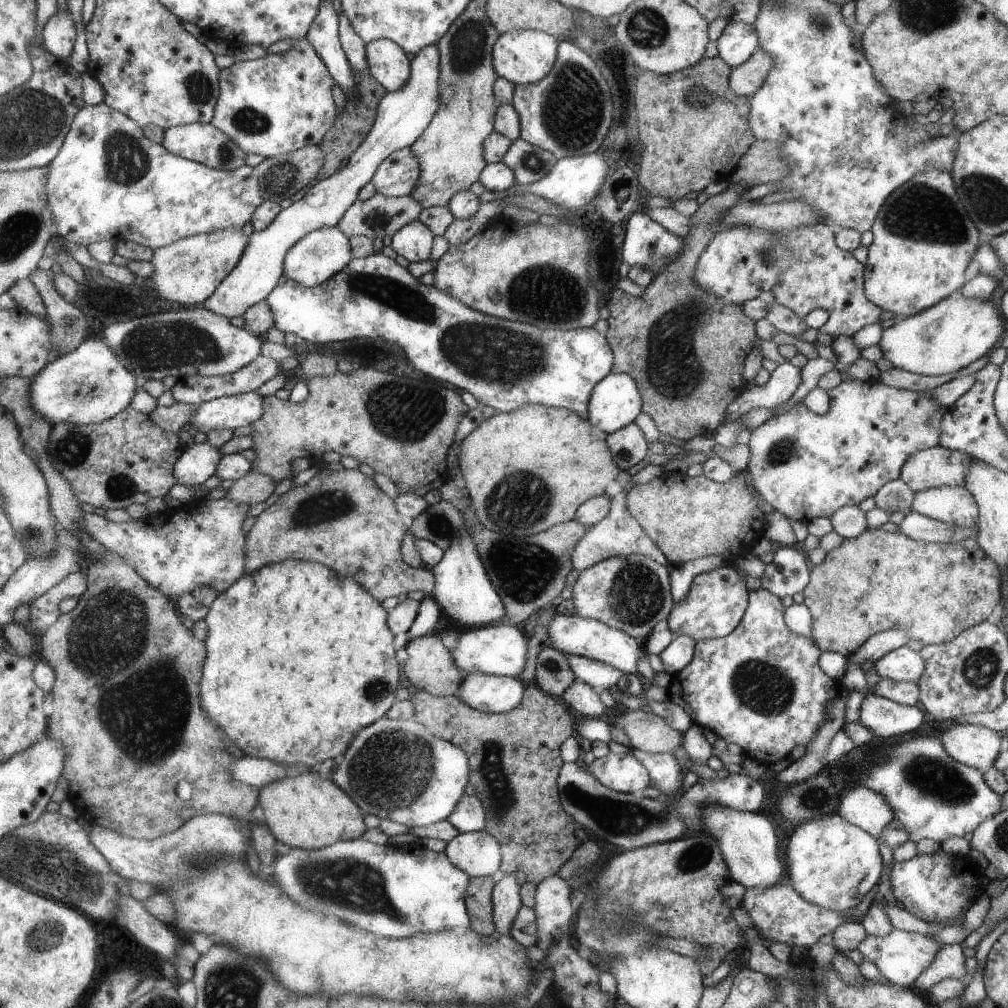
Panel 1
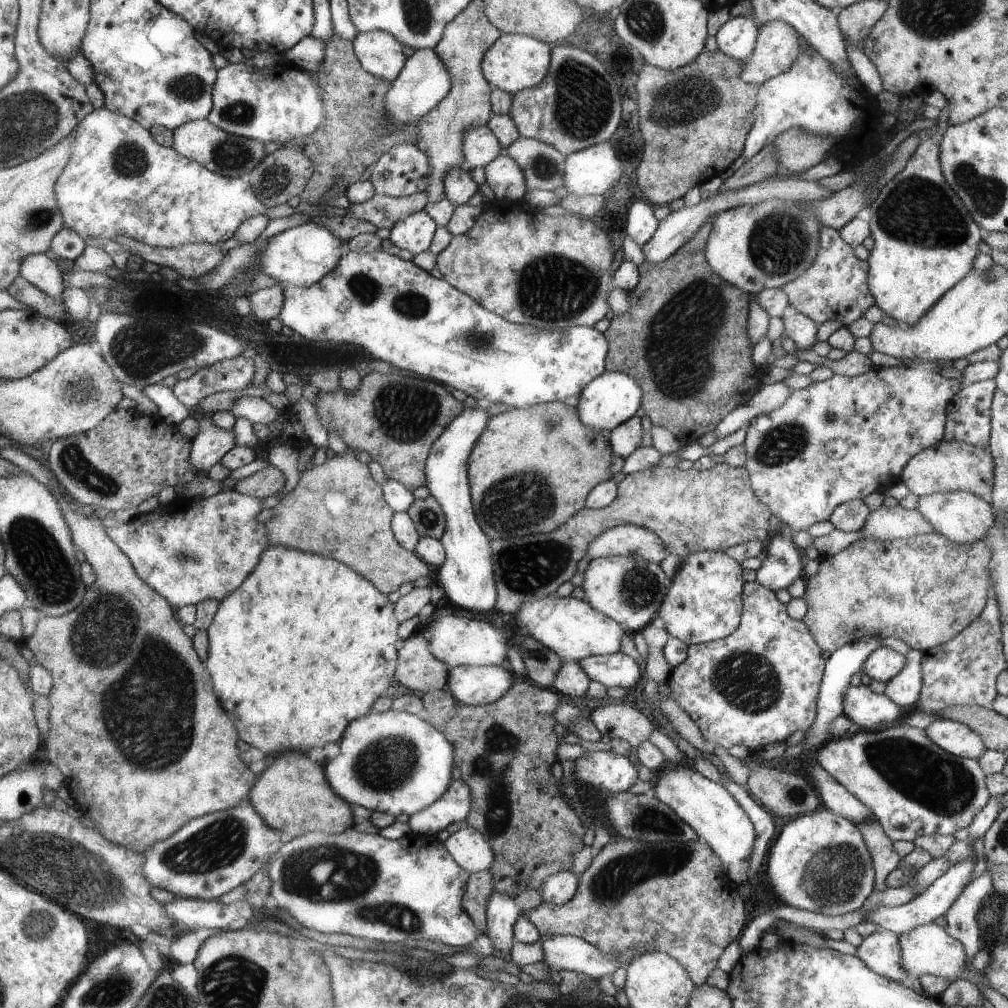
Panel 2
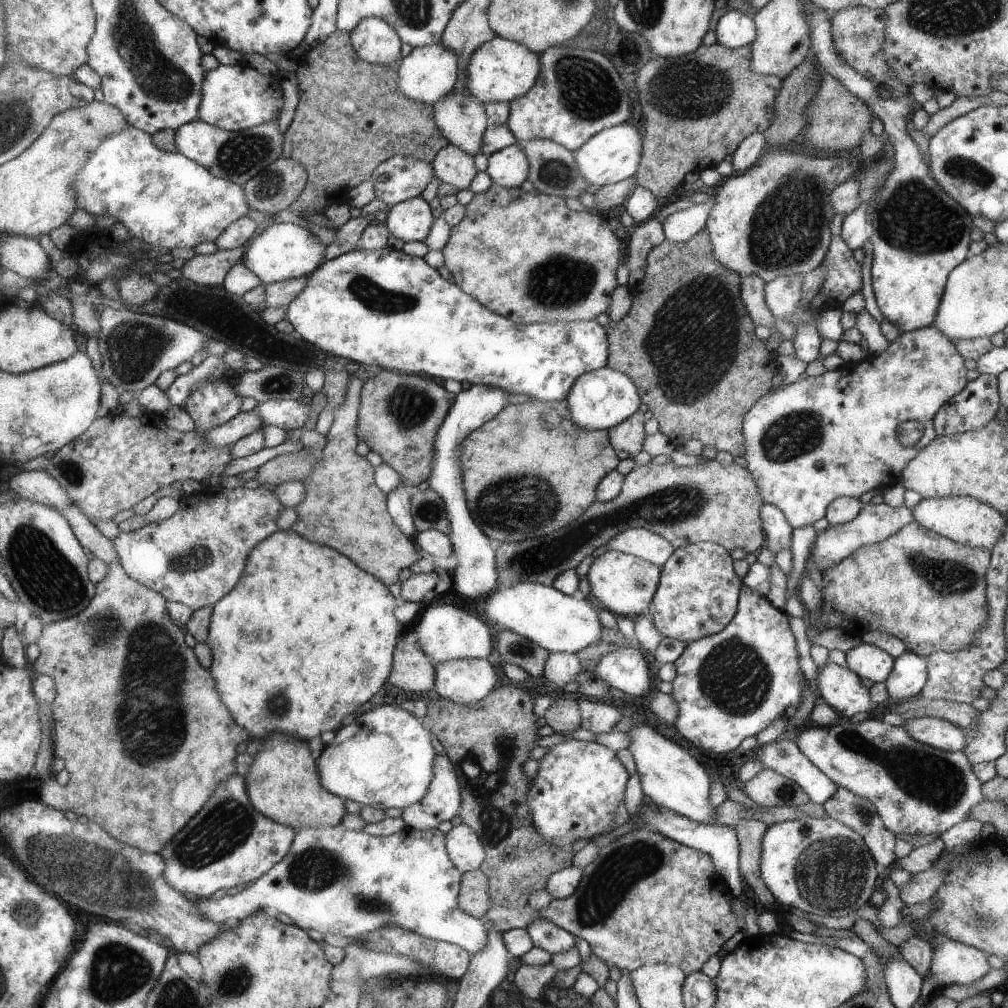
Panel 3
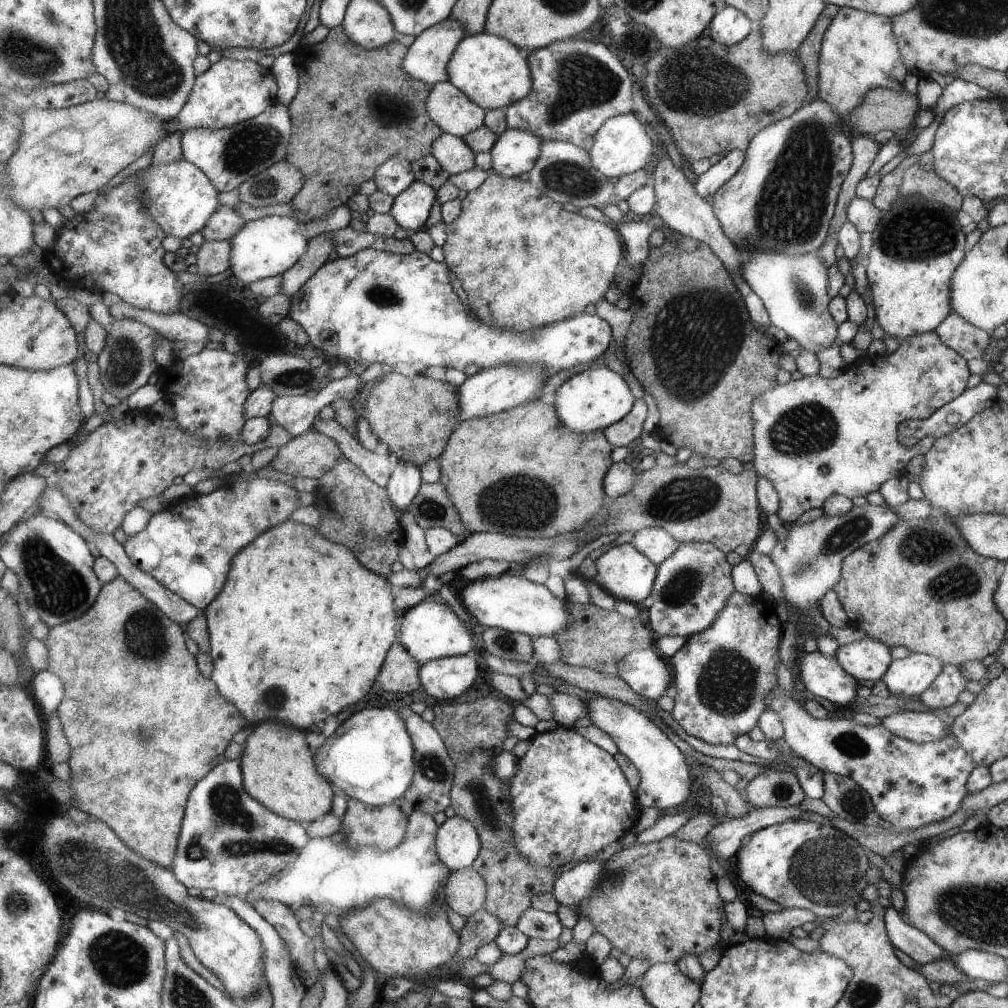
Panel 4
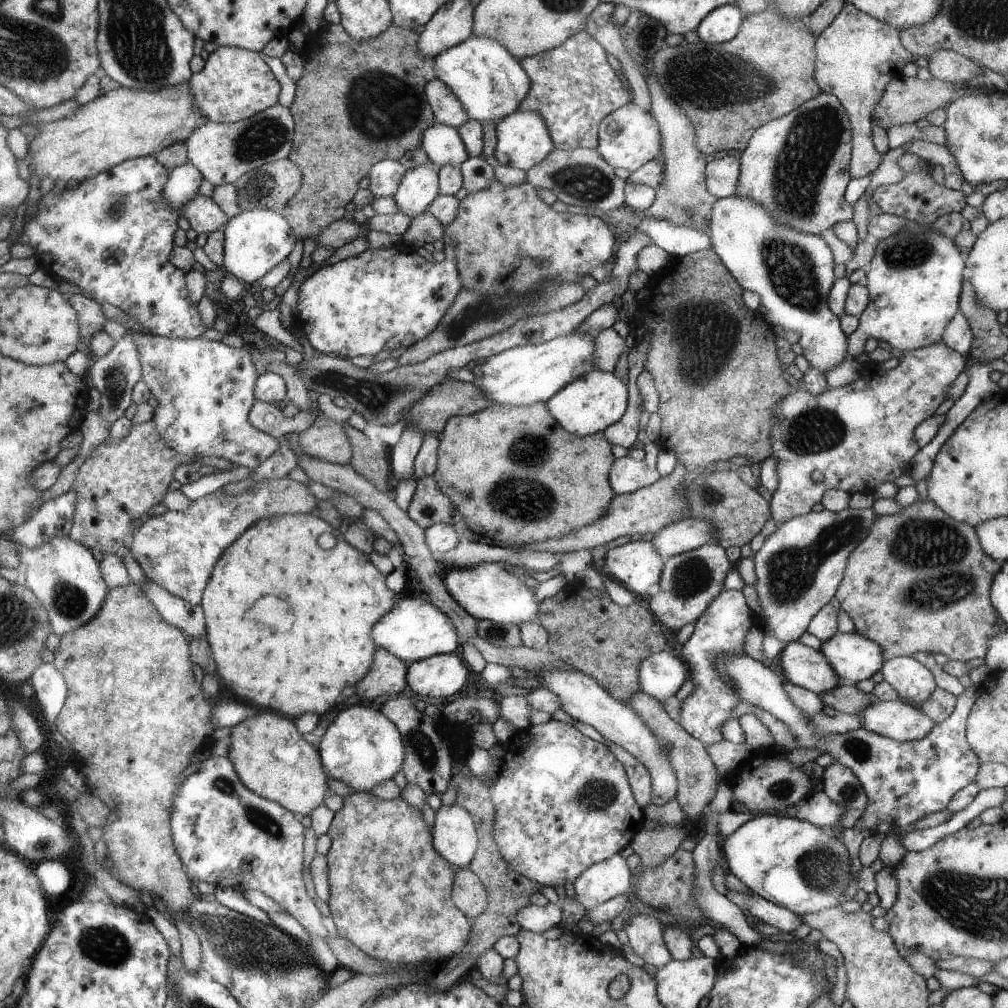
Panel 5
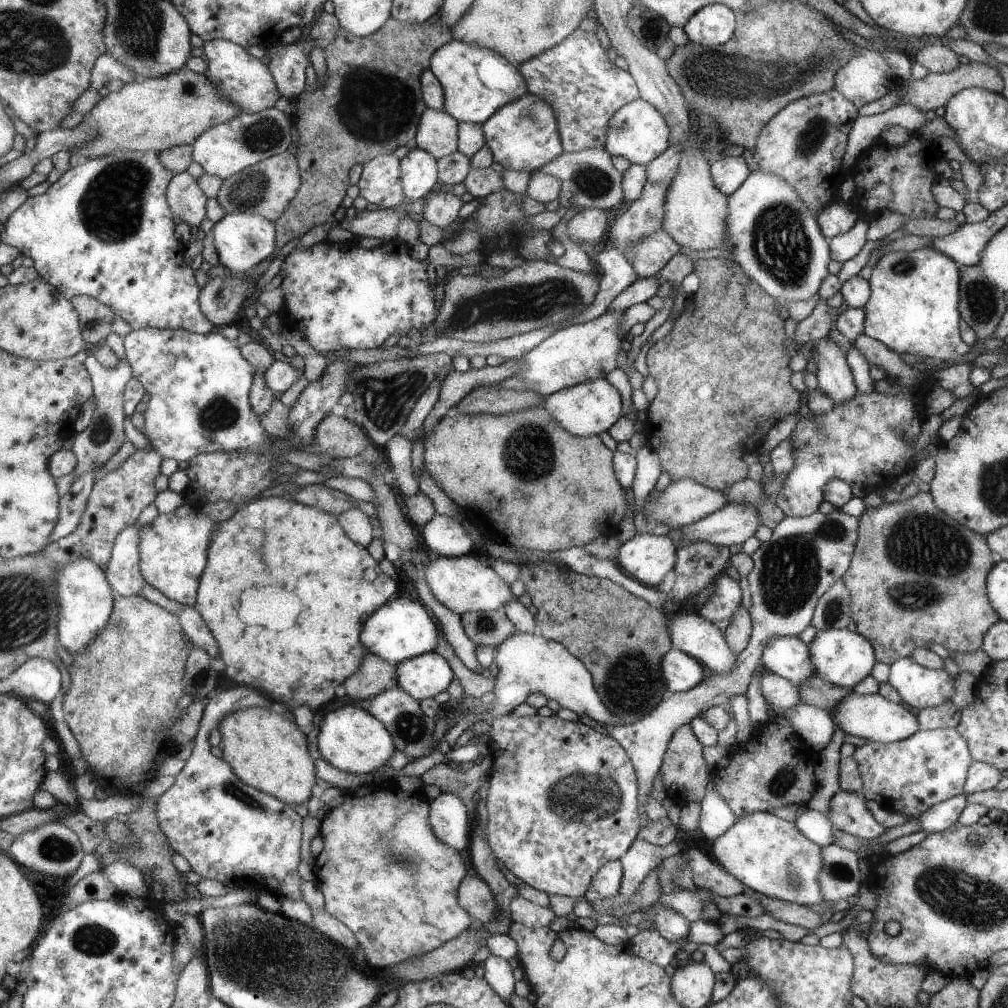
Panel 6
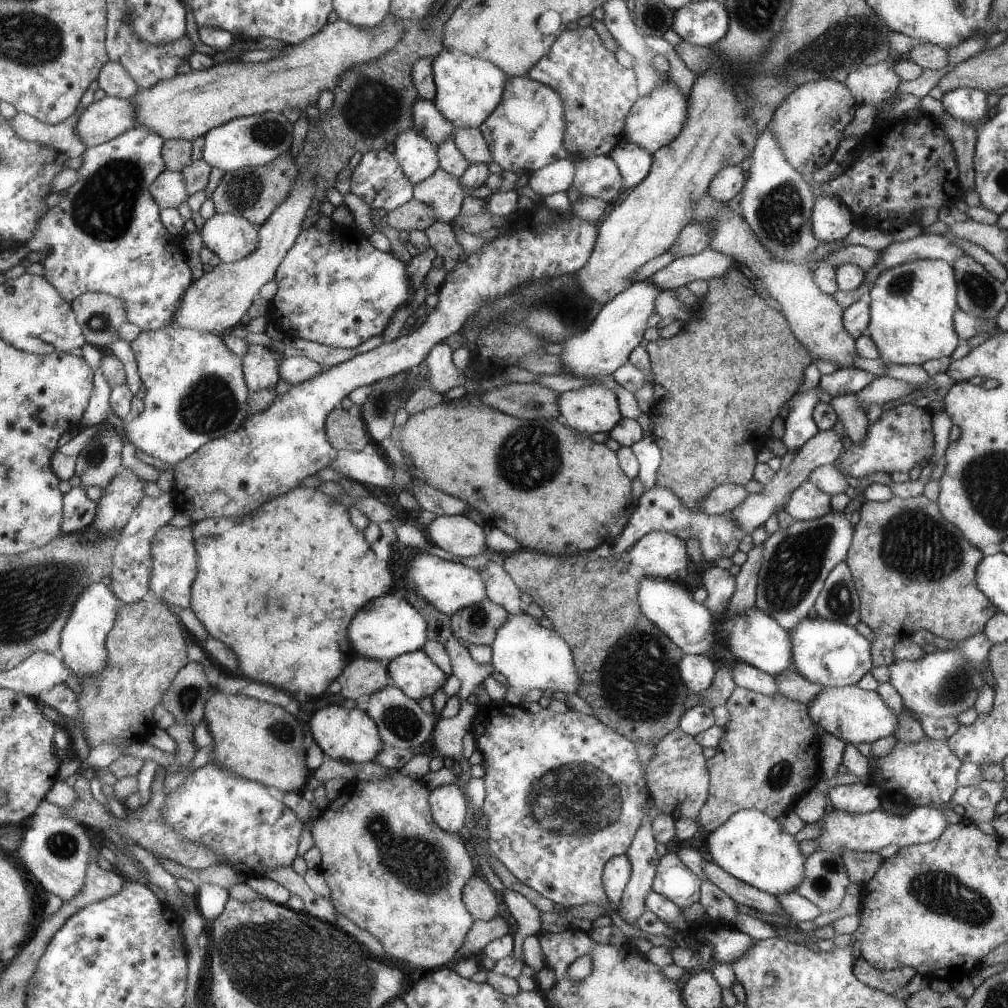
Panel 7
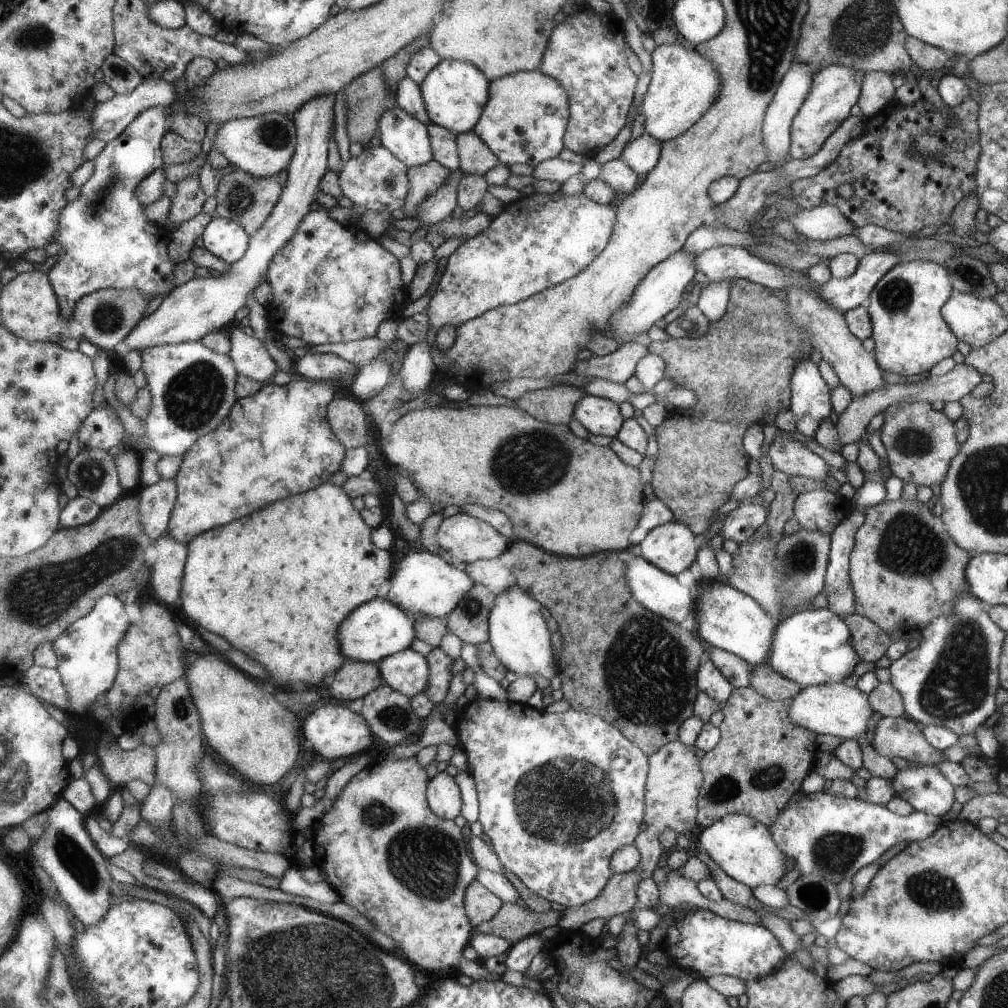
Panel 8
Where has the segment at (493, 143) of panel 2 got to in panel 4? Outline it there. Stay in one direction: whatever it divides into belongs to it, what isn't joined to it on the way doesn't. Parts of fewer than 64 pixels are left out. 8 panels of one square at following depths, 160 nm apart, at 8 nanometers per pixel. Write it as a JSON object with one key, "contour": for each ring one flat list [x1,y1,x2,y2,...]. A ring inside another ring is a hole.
{"contour":[[449,81,432,86,428,98,430,117,445,133,462,137,482,125,485,111]]}

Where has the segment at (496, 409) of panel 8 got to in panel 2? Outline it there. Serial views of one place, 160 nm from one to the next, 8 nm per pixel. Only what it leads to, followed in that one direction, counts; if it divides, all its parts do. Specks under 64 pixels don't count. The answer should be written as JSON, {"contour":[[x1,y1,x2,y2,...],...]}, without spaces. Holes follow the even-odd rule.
{"contour":[[546,402,531,405,525,408,510,408,505,412,490,415,485,425,484,432,480,434,476,444,473,445,472,452,468,456,468,484,471,490,472,505,477,522,481,530,488,535,489,539,506,539,511,537,522,537,539,533,548,533,555,530,559,525,563,525,569,517,572,517,584,507,587,494,597,486,609,480,620,471,624,465,624,459,613,455,611,444,608,442,609,432,596,430,591,426,584,426,580,422,579,412,572,406,565,406,562,402]]}

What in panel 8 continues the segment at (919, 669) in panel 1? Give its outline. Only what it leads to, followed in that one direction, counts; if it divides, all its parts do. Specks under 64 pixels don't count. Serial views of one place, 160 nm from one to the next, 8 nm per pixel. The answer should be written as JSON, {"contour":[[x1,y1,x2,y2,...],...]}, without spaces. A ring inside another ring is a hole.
{"contour":[[829,609,801,611,777,622,767,663,783,678,802,687,842,682,851,674,859,657,854,651,847,625]]}

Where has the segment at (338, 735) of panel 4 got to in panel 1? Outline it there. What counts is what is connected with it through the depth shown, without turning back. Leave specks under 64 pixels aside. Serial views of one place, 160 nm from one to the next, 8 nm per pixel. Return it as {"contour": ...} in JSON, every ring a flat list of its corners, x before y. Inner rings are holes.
{"contour":[[379,718,373,726,357,734,349,752,345,752,343,762,333,774,333,780,341,789,353,798,364,815,373,815,382,820,391,820,408,829,423,827,447,820,453,812,457,800,465,794,465,787,470,781,471,768,468,756,451,742,438,738,428,731,422,723,413,718,408,720,391,720]]}

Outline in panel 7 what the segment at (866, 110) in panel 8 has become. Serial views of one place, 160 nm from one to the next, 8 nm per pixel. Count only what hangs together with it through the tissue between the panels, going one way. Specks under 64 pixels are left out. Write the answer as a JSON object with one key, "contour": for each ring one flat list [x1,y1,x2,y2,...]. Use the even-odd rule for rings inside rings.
{"contour":[[884,61,853,71,845,78,844,84,855,96,857,105,869,105,890,98,899,82,893,61]]}

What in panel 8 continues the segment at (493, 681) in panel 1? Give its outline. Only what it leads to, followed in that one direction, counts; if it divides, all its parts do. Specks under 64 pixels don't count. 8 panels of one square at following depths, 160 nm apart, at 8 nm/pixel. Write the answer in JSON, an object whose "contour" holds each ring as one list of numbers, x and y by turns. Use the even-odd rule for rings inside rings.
{"contour":[[409,647,379,662,385,684,408,697,425,692,431,678,427,656]]}

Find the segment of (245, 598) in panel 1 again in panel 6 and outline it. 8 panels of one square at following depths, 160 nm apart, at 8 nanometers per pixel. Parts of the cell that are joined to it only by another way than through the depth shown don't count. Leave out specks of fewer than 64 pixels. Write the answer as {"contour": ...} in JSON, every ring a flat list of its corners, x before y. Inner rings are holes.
{"contour":[[263,497,257,499,255,502,251,502,244,507,239,508,235,514,226,521,221,521,216,528,217,532,212,536,212,544,209,545,208,564,205,572,203,573,200,589,198,590,198,599,195,608,203,615,207,626,211,628,211,632,215,634,215,638,219,640,219,646,221,646,221,658,225,660,227,664,227,676,237,682,237,684,245,684,245,686,251,686,251,688,259,688,263,690,267,696,271,696,273,700,279,700,279,702,285,702,289,704,291,708,297,708,297,706,311,706,313,711,317,711,319,706,327,704,329,700,333,700,335,696,335,688,338,684,344,684,345,679,348,679,357,672,362,662,367,656,368,652,364,642,361,640,361,630,363,630,363,622,367,622,369,617,380,609,388,600,393,599,396,596,399,586,393,577,385,574,381,570,380,562,373,558,368,547,361,546,356,542,353,542,352,538,345,532,344,526,341,526,341,521,336,515,321,510,320,508,309,506,293,499,287,499,285,497],[275,584,283,584,287,590,297,590,301,594,301,600,303,600,303,612,297,620,297,624,285,632,273,632,265,626,247,626,241,622,239,618,239,608,241,608,241,594,251,588,251,586,275,586]]}

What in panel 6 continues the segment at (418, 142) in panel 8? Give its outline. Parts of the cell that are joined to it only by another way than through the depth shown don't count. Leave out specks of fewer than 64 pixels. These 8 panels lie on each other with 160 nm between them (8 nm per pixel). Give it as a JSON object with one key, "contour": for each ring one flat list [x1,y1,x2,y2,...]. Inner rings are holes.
{"contour":[[415,146,400,161,409,202,418,201,435,190,440,182,438,160,428,150]]}

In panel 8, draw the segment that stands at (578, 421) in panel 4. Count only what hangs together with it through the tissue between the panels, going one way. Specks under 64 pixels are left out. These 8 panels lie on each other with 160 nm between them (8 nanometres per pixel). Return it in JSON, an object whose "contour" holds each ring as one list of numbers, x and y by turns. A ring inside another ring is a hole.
{"contour":[[585,395,577,401,572,418,576,418,588,433,613,438,623,422,617,405,609,399]]}

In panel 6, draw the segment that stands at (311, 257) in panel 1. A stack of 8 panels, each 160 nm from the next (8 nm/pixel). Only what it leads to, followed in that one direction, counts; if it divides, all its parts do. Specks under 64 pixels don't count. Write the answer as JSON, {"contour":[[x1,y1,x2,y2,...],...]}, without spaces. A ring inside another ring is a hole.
{"contour":[[226,213,211,231,222,264,232,271,245,272,257,266,261,260,272,258,279,248,276,223,251,213]]}

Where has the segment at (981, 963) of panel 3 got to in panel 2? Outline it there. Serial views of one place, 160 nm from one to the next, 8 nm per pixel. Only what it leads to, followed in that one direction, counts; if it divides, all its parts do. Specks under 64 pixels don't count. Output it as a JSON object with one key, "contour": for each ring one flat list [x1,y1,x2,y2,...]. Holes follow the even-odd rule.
{"contour":[[934,921,901,932,897,935,897,944,899,946,899,964,910,979,927,974,955,981,957,976,965,970,967,958,965,958,963,946,957,940,951,938,943,930,943,927,937,925]]}

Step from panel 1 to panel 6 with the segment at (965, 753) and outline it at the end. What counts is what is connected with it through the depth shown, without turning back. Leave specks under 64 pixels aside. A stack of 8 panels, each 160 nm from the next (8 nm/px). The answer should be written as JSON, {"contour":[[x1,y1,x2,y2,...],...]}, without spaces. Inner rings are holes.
{"contour":[[851,692,839,704,827,711,834,727,839,727,844,734,865,738,878,743,892,743,911,737,920,729,915,711,903,703,892,703,879,693,860,695]]}

